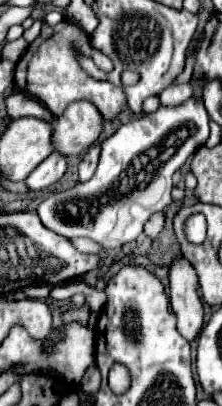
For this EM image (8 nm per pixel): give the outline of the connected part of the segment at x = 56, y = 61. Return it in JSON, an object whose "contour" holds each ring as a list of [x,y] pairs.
{"contour":[[[61,20],[59,24],[55,26],[49,26],[47,22],[43,22],[43,28],[41,28],[41,34],[35,38],[33,44],[29,44],[23,60],[27,62],[27,94],[35,100],[39,100],[43,106],[47,106],[47,110],[53,114],[53,116],[61,116],[63,110],[71,104],[71,102],[77,102],[77,100],[89,100],[93,102],[99,112],[103,114],[105,120],[113,120],[125,104],[125,94],[121,92],[121,88],[113,86],[111,82],[107,80],[95,80],[91,76],[87,76],[75,56],[73,56],[73,50],[69,48],[69,44],[77,44],[81,48],[81,52],[85,56],[93,56],[97,60],[99,66],[111,66],[111,60],[101,54],[101,50],[93,48],[91,40],[89,40],[89,34],[73,24],[71,20]]]}

